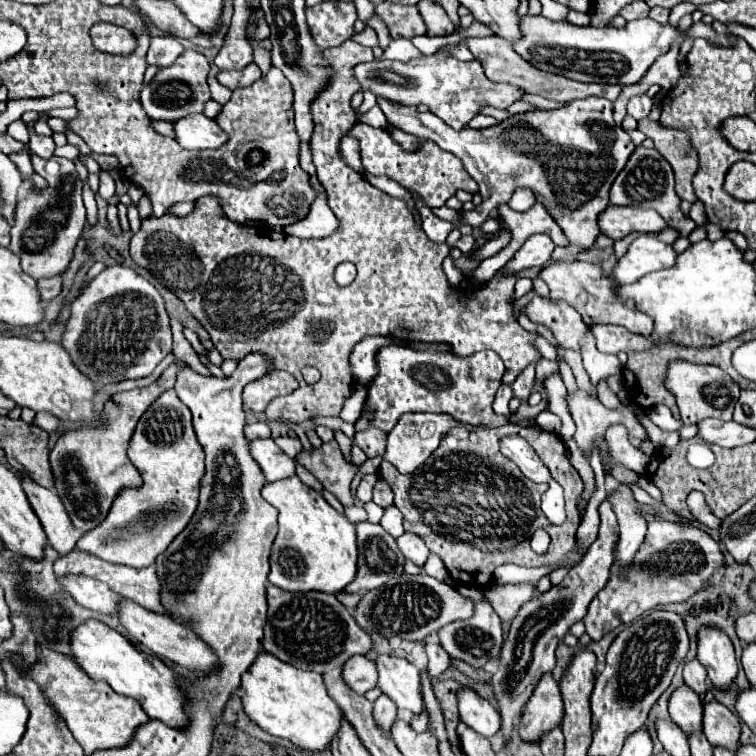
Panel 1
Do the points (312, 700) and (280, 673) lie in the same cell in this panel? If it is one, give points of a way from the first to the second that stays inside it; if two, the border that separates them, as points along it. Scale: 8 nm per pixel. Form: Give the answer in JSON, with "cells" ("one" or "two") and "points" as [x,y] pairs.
{"cells":"one","points":[[294,689]]}

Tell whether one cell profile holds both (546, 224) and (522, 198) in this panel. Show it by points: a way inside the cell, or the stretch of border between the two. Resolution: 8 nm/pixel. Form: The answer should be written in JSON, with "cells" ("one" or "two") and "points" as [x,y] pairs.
{"cells":"two","points":[[508,203],[510,208],[516,212],[527,212],[537,202]]}

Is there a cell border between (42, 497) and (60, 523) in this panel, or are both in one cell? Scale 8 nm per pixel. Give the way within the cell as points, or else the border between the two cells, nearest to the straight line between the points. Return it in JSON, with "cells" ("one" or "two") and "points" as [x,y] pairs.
{"cells":"one","points":[[56,513]]}

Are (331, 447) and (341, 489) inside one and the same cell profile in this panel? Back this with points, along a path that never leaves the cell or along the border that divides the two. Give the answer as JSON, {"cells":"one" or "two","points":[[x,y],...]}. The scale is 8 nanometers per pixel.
{"cells":"one","points":[[342,486]]}

